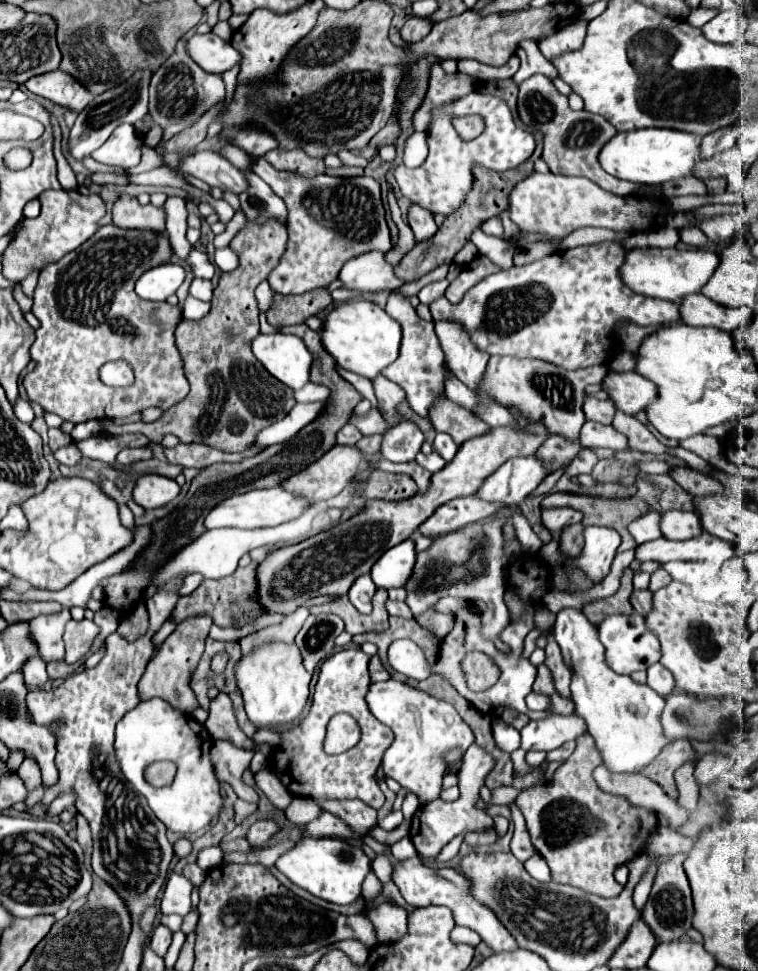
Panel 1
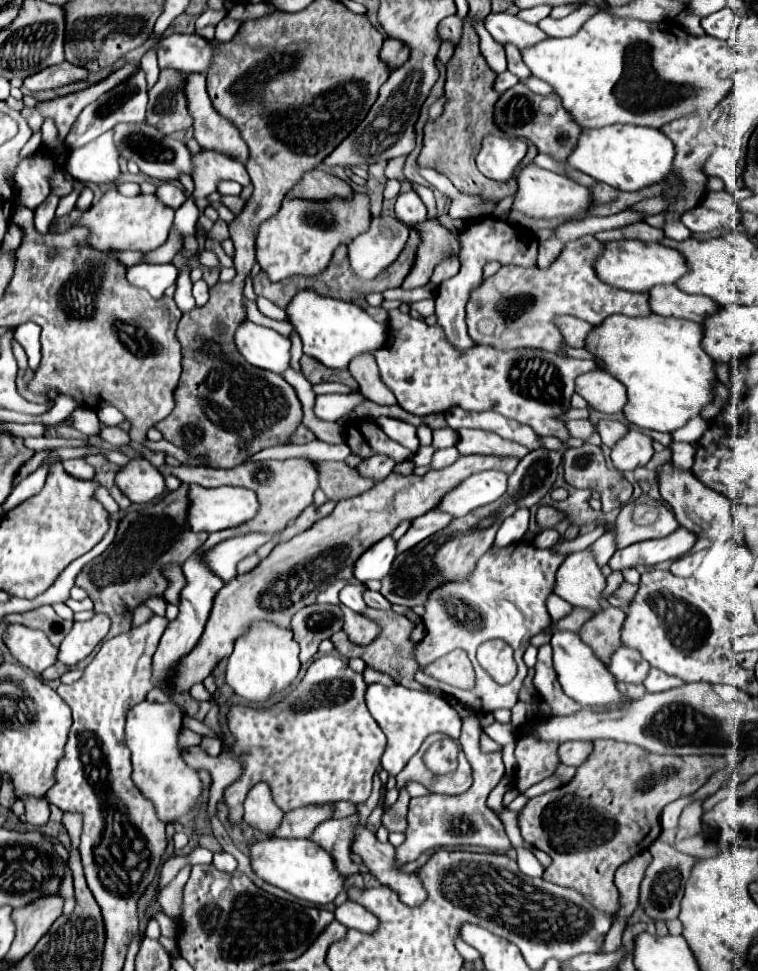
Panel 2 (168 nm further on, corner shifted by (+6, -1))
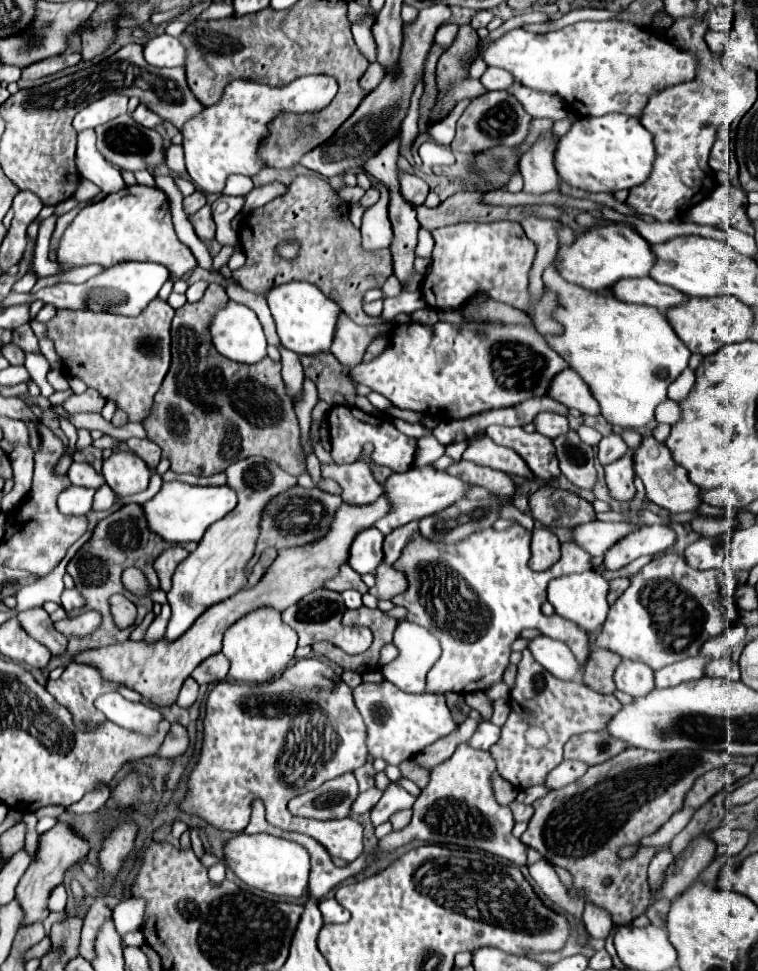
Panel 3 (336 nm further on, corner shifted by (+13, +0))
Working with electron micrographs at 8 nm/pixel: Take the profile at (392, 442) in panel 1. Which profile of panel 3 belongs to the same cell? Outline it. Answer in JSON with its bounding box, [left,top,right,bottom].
[320,462,382,504]

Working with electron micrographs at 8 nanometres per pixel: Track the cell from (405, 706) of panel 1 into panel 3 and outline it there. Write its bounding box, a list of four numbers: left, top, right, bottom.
[354,680,456,766]

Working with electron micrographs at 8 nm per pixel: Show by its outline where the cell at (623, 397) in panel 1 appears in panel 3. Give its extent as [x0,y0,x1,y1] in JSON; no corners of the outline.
[546,368,600,414]

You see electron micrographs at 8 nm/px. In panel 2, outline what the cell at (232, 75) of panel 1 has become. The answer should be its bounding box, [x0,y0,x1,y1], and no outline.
[215,17,239,41]

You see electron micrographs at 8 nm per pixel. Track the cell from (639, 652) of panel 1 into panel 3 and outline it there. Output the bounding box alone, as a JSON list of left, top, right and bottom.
[614,660,654,698]

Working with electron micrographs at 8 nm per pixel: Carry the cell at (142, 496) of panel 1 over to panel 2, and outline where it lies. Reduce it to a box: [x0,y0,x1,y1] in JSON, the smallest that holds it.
[115,459,165,503]

